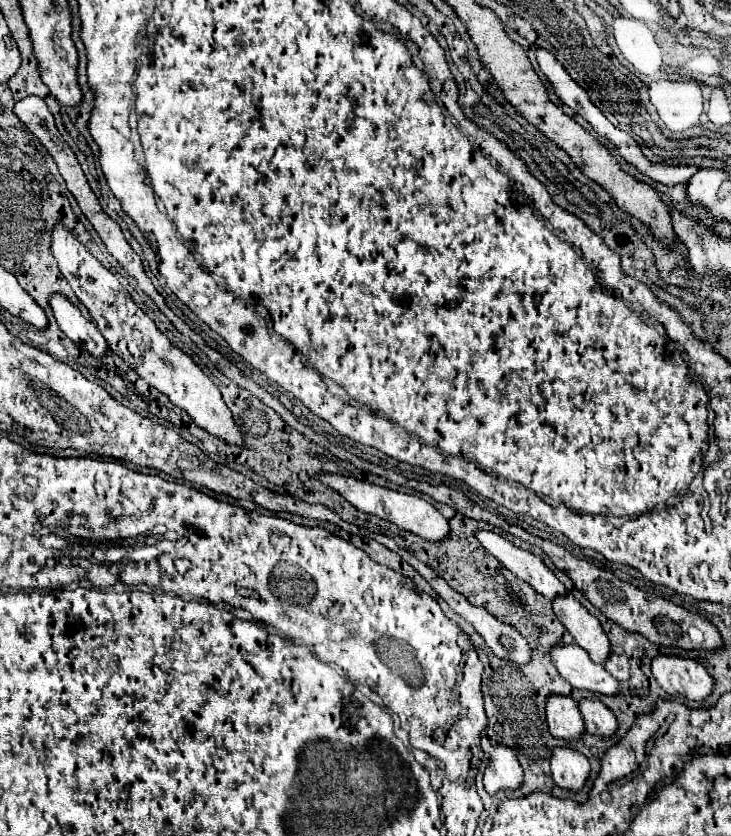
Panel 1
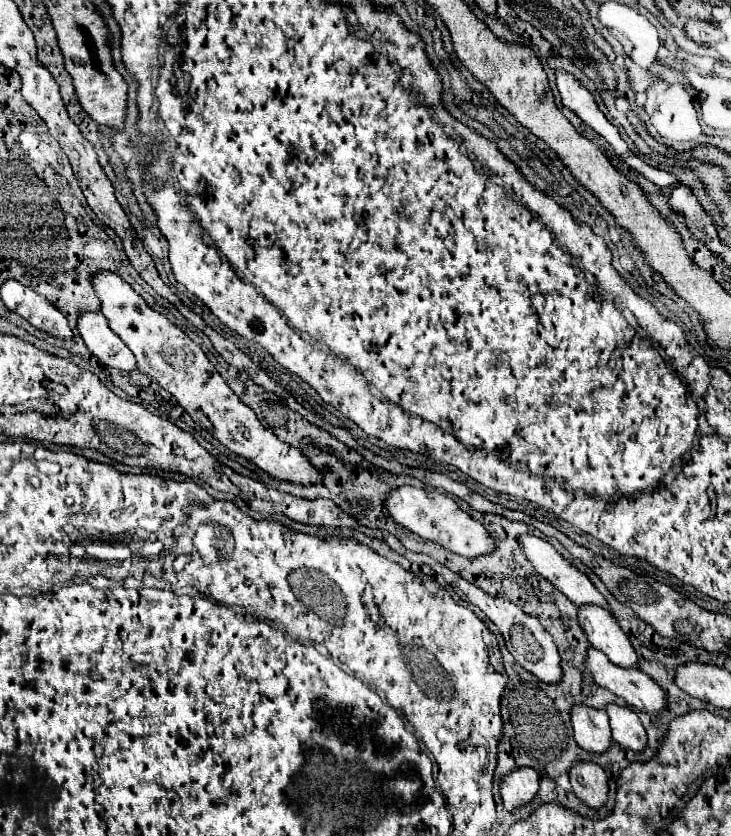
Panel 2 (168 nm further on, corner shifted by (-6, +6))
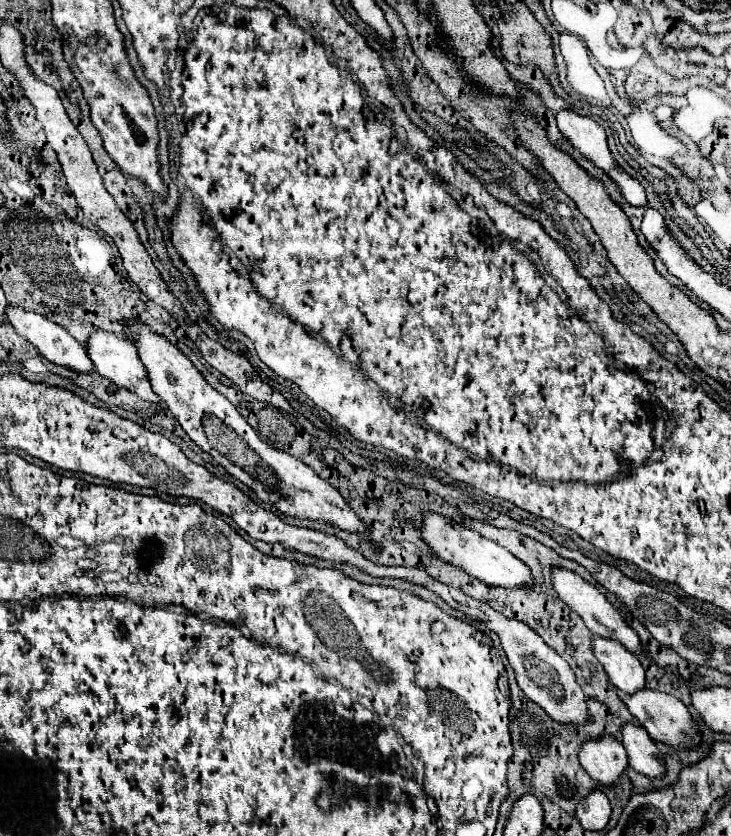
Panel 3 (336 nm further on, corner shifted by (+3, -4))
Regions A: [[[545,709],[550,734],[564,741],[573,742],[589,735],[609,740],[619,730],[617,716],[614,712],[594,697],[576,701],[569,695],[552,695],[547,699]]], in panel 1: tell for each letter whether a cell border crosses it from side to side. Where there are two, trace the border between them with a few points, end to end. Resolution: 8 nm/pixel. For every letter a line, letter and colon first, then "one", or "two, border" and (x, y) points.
A: two, border (578, 701), (577, 706), (584, 720), (586, 735)

